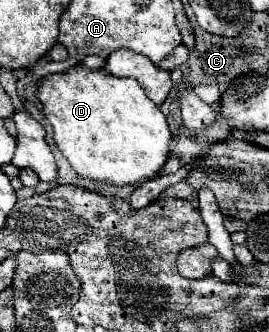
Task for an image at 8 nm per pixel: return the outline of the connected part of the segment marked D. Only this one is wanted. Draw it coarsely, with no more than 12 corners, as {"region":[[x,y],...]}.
{"region":[[43,77],[37,99],[77,175],[141,185],[173,133],[131,77]]}

